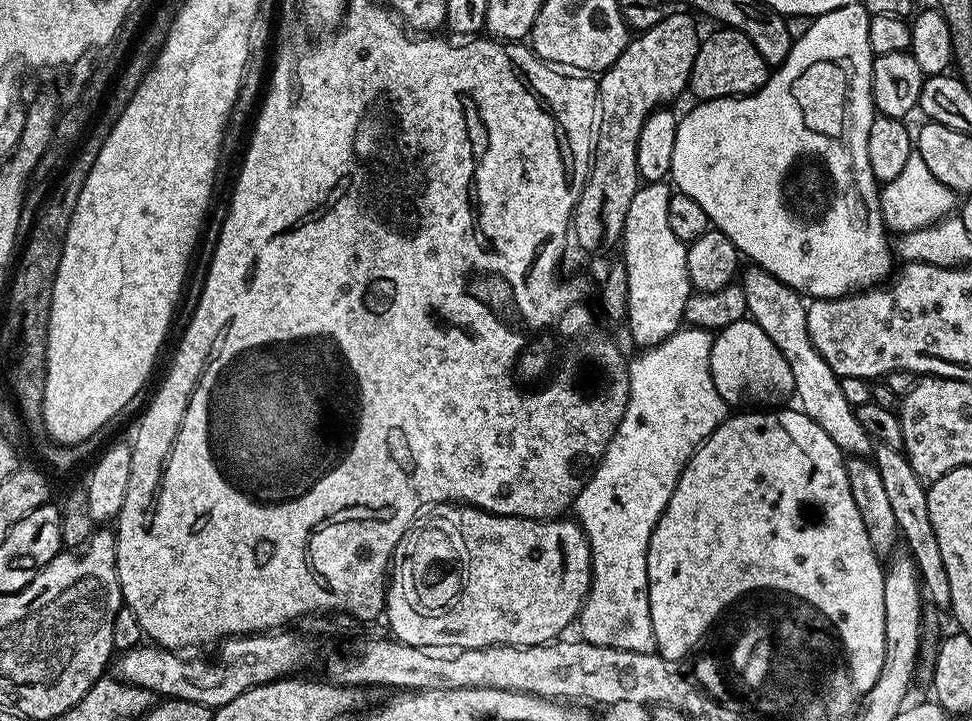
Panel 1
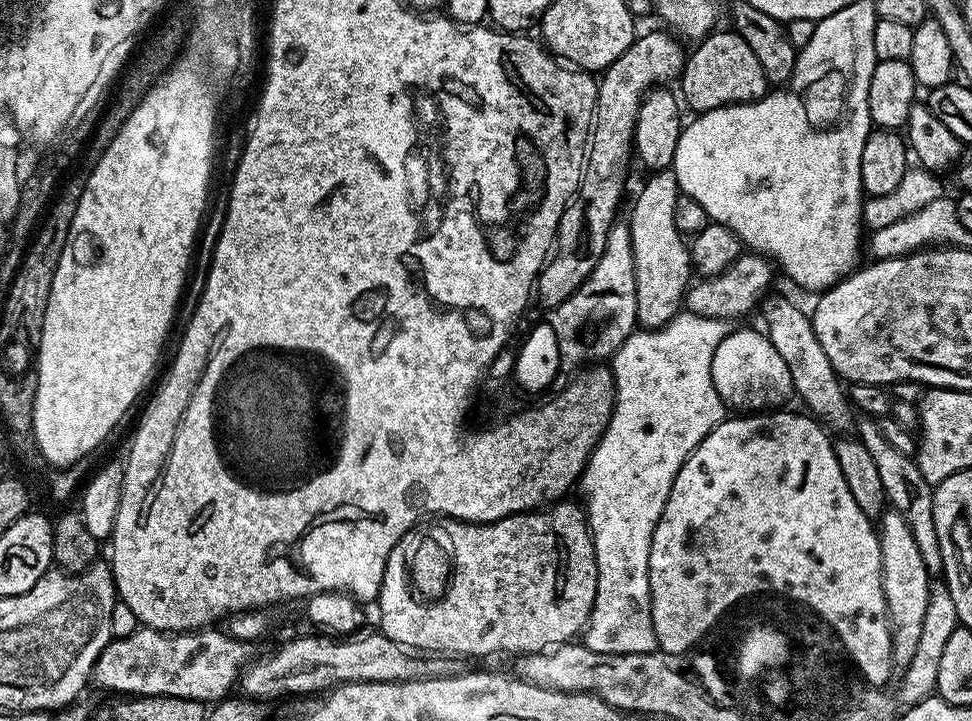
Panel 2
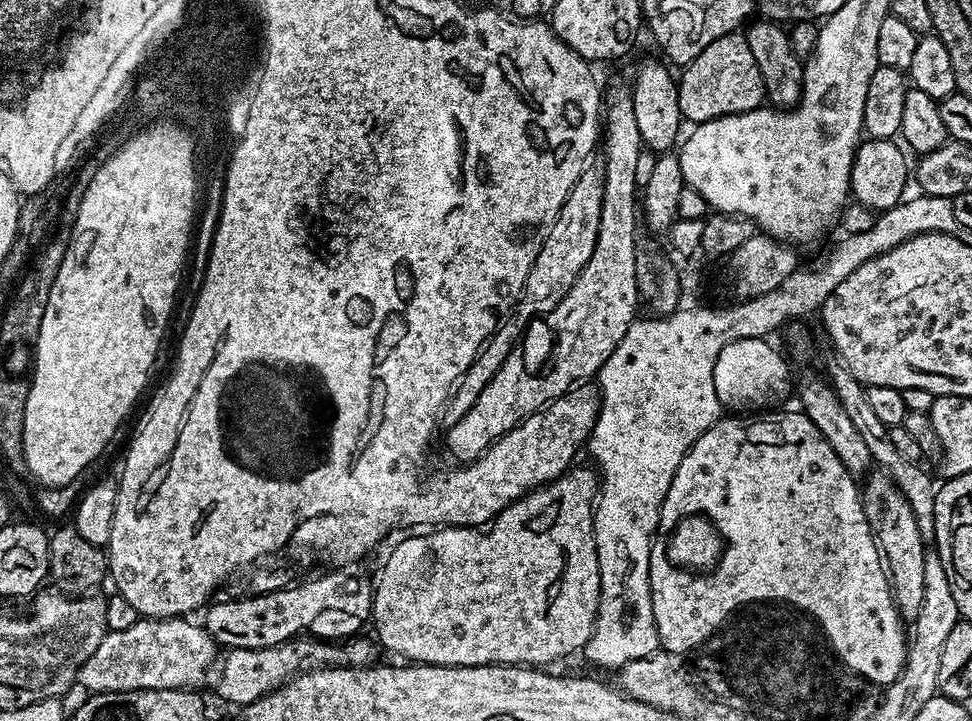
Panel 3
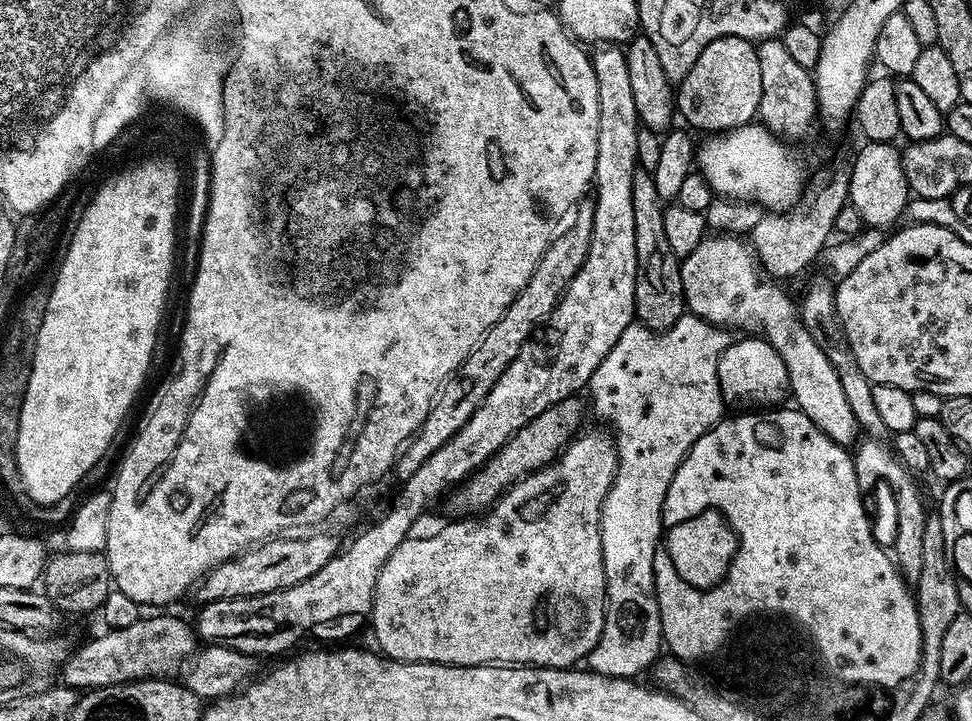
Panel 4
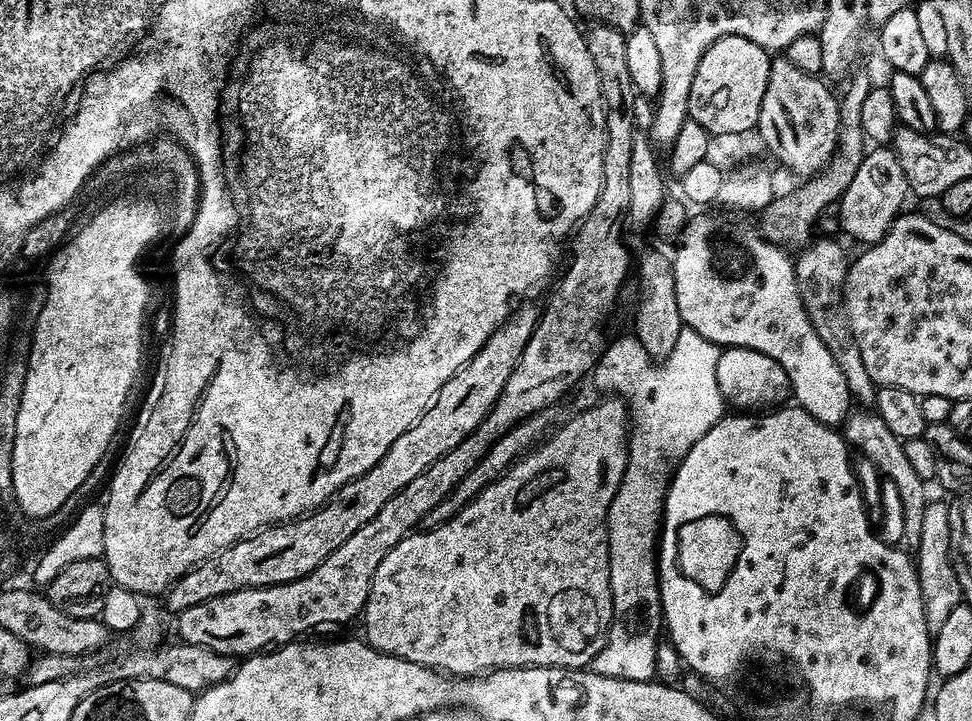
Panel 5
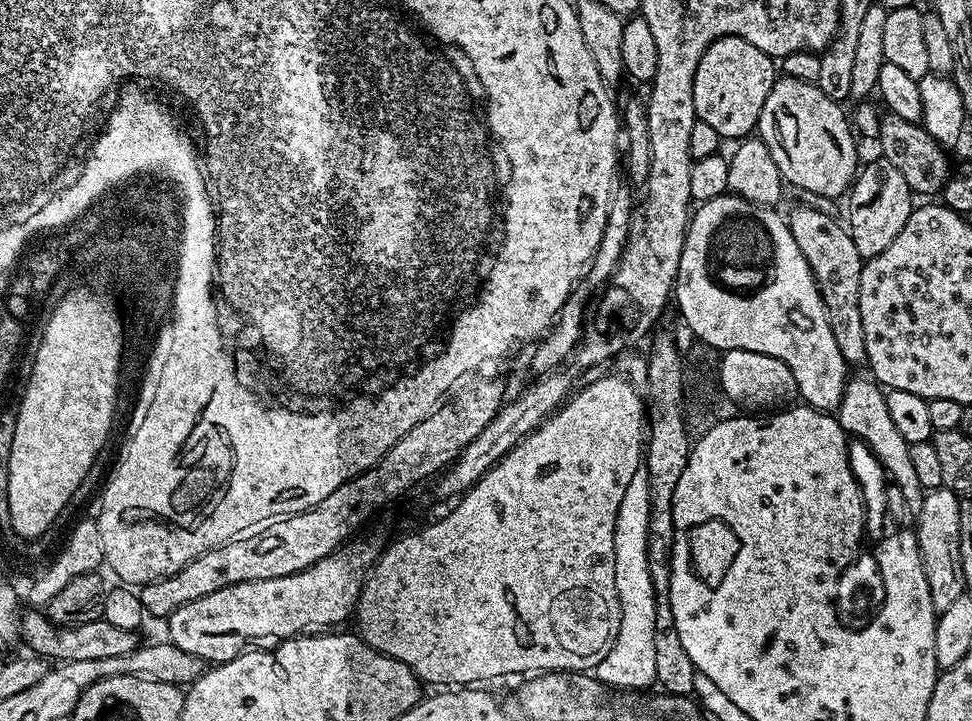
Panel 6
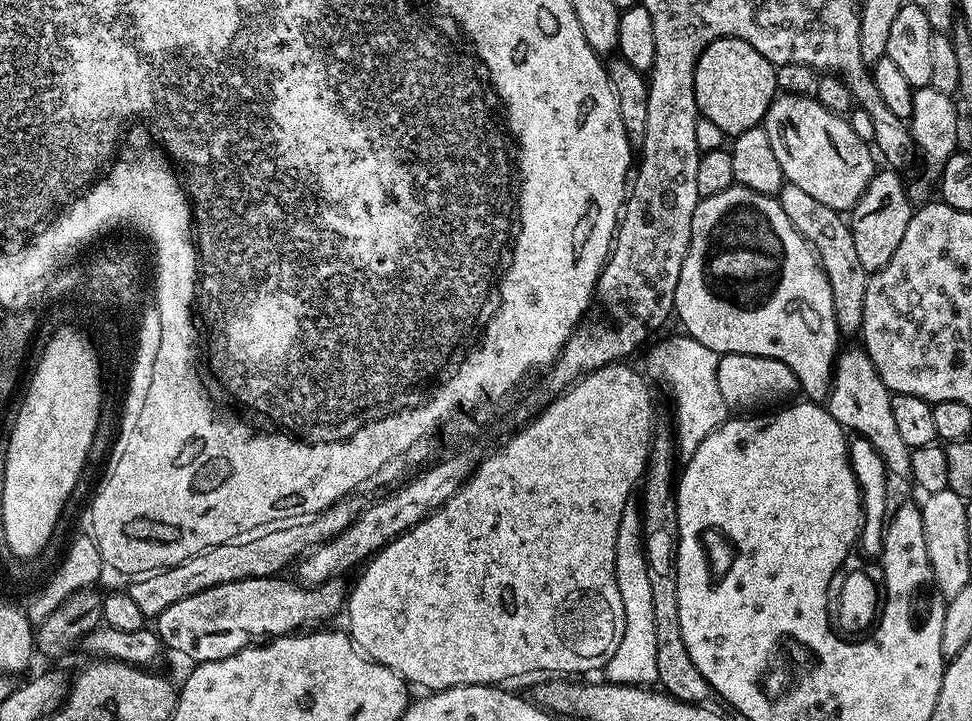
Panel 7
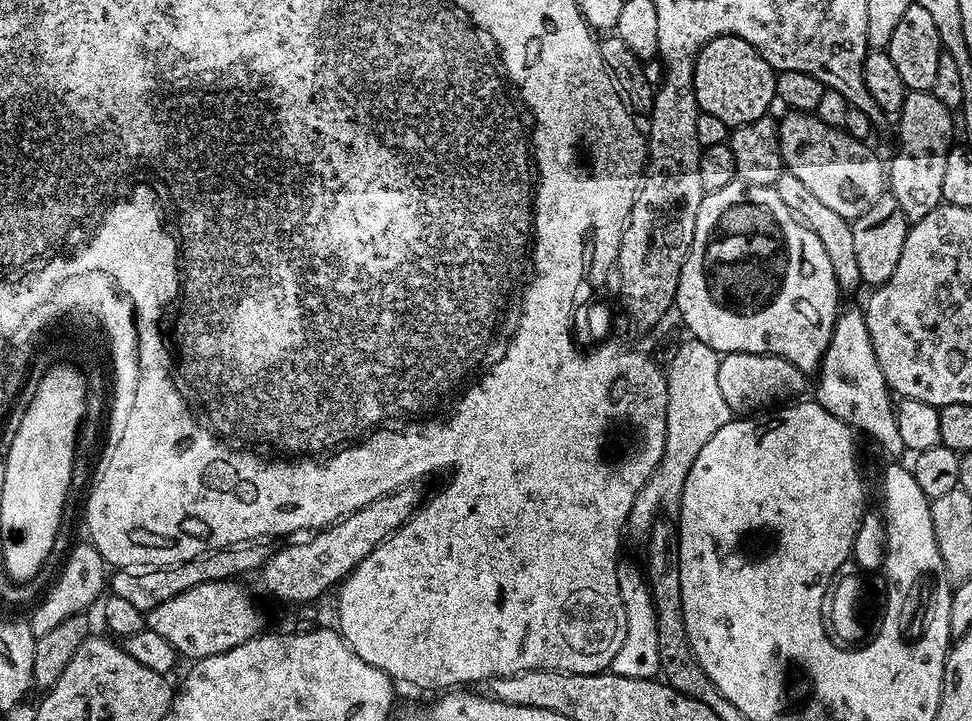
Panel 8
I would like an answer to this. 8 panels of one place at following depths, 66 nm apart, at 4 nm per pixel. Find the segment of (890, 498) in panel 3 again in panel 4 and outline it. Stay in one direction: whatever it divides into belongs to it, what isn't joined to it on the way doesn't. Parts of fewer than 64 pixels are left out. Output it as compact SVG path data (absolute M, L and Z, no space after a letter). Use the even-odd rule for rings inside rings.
M864 438L859 441L856 450L854 463L857 473L863 474L865 477L868 475L872 480L881 480L892 491L892 512L896 515L896 533L892 536L890 552L901 576L909 582L915 582L918 574L922 574L922 538L930 515L929 509L924 509L924 500L920 497L919 486L916 485L917 477L901 464L900 457L887 443Z

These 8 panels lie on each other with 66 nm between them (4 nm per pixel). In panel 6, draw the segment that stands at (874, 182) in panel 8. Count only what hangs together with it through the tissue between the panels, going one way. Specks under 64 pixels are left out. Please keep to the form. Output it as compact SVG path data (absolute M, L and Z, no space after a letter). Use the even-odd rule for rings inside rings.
M781 75L762 106L758 136L766 142L781 177L789 185L816 196L840 196L852 187L858 171L856 140L850 116L810 81Z

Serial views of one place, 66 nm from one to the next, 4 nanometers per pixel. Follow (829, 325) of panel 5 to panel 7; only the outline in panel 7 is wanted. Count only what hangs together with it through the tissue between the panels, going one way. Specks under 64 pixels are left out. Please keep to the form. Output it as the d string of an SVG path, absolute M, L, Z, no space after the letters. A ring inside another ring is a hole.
M785 183L778 193L778 199L782 210L786 210L786 218L790 218L790 222L801 232L804 239L816 252L818 259L820 259L822 270L830 282L830 298L834 306L834 318L836 319L837 328L844 334L848 334L848 332L859 333L862 326L862 306L866 302L866 286L868 285L870 273L865 270L862 266L862 261L858 258L849 221L845 217L843 220L840 217L843 215L837 209L830 206L822 206L822 202L818 202L818 198L810 198L810 194L806 194L806 190L801 190L799 186L794 186L793 184Z

